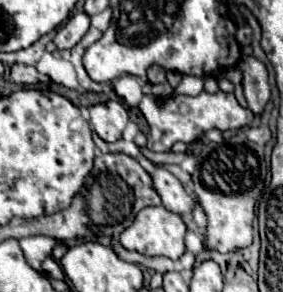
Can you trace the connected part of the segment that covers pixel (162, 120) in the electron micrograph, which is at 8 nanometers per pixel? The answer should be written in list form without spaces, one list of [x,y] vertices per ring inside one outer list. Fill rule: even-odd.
[[[203,90],[197,96],[175,96],[175,98],[167,100],[163,106],[157,106],[155,96],[147,94],[147,96],[143,96],[139,110],[143,112],[143,116],[147,118],[147,122],[151,126],[147,148],[153,152],[169,152],[171,146],[179,140],[185,144],[195,142],[211,128],[217,128],[221,132],[237,130],[237,128],[247,126],[255,118],[255,114],[249,108],[243,108],[233,94],[227,94],[221,90],[215,94],[209,94]],[[181,106],[187,106],[187,112],[181,112]]]

